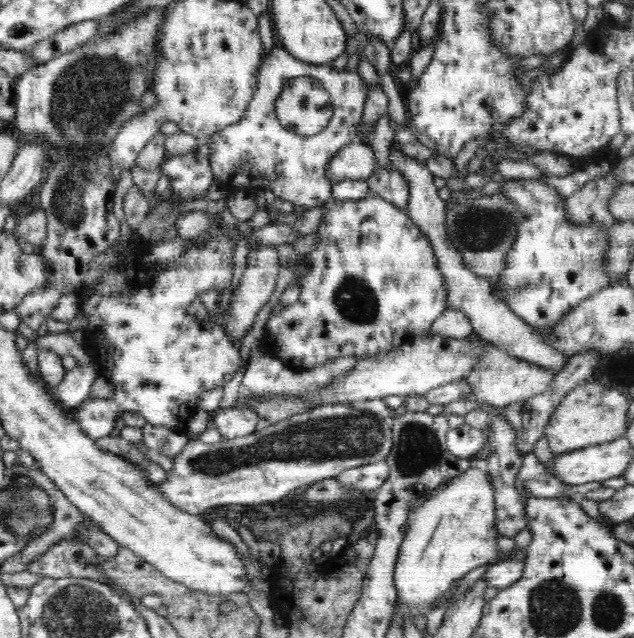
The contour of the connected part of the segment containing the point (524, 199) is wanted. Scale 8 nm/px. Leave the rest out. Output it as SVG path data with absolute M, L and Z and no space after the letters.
M508 179L505 180L504 189L497 193L509 197L517 205L517 212L521 213L521 217L523 217L517 226L517 238L507 254L505 270L498 275L497 287L501 287L501 290L497 294L501 297L501 301L507 303L509 309L526 324L536 331L537 328L544 330L551 328L567 312L575 310L575 306L585 302L585 298L593 298L593 293L611 284L609 276L604 271L606 232L604 232L603 223L597 222L583 226L566 222L565 197L561 197L555 187L539 181L521 183Z

